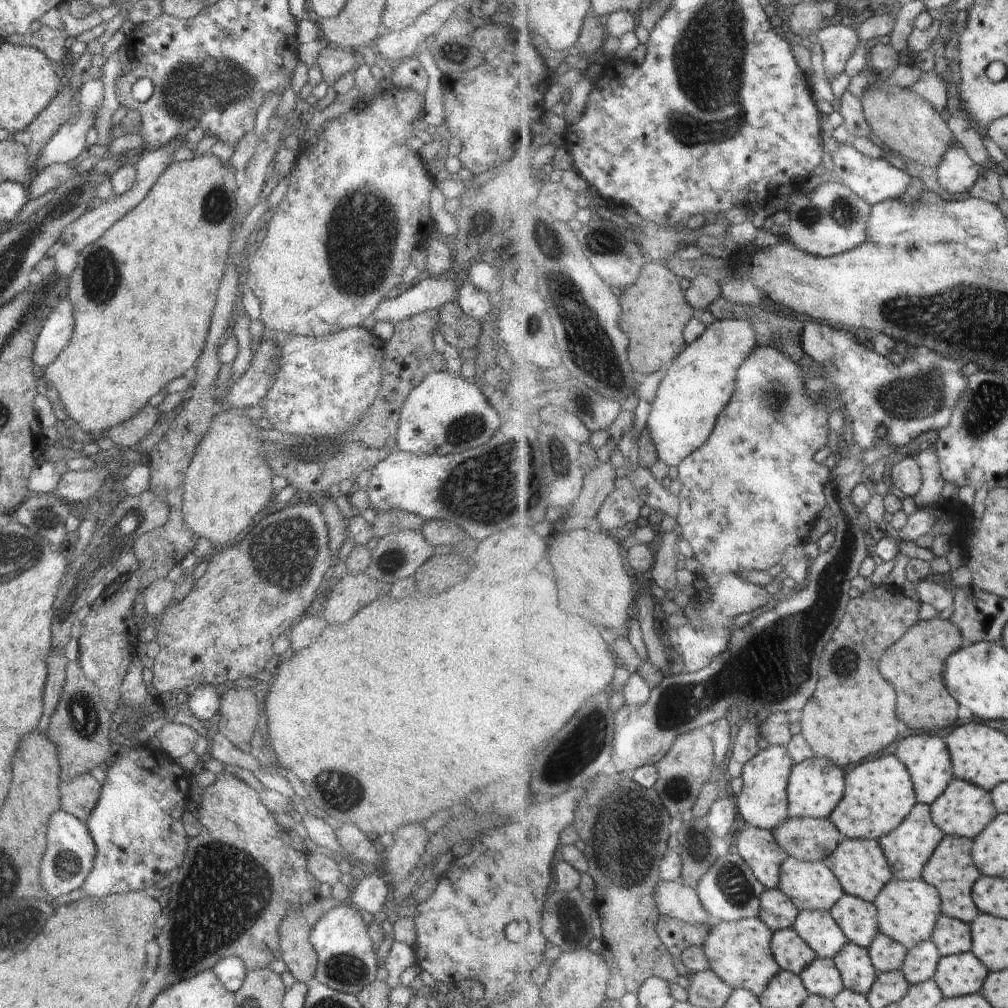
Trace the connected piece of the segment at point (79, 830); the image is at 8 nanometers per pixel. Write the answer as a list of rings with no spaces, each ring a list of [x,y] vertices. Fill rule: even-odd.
[[[58,809],[49,818],[47,826],[47,849],[39,866],[41,885],[52,896],[58,898],[72,890],[81,888],[94,866],[97,848],[85,822],[76,816]]]

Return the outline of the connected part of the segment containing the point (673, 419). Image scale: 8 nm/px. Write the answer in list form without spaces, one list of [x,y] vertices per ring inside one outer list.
[[[748,319],[717,320],[708,326],[708,330],[698,342],[690,344],[680,354],[680,358],[676,360],[676,366],[662,381],[654,403],[653,413],[646,422],[658,452],[658,460],[663,461],[668,466],[679,467],[684,460],[694,452],[699,451],[711,439],[719,423],[719,416],[726,410],[737,391],[740,367],[759,346],[756,335],[755,326]]]

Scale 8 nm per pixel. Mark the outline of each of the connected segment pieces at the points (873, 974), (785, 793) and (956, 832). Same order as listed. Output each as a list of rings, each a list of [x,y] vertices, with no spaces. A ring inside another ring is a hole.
[[[849,942],[835,956],[839,969],[843,972],[845,988],[869,995],[879,978],[879,969],[875,967],[871,949]]]
[[[770,745],[759,750],[758,754],[745,766],[742,776],[744,787],[739,797],[741,825],[752,824],[758,828],[776,831],[791,818],[789,787],[795,765],[795,760],[786,745]]]
[[[956,778],[931,807],[936,824],[946,835],[968,837],[972,840],[978,839],[1000,813],[992,791],[979,784]]]

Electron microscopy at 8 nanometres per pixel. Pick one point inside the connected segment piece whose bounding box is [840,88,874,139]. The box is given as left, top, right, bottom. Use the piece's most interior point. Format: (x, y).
(852, 108)

